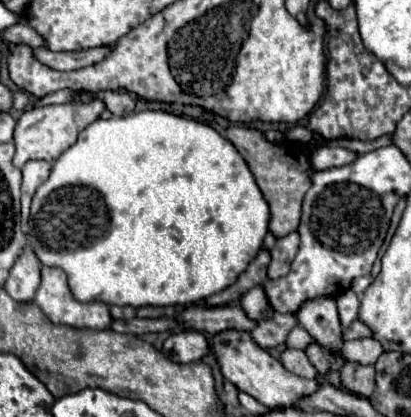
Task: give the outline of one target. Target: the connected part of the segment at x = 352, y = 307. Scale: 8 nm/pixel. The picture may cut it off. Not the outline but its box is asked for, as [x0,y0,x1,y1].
[338,291,360,329]

